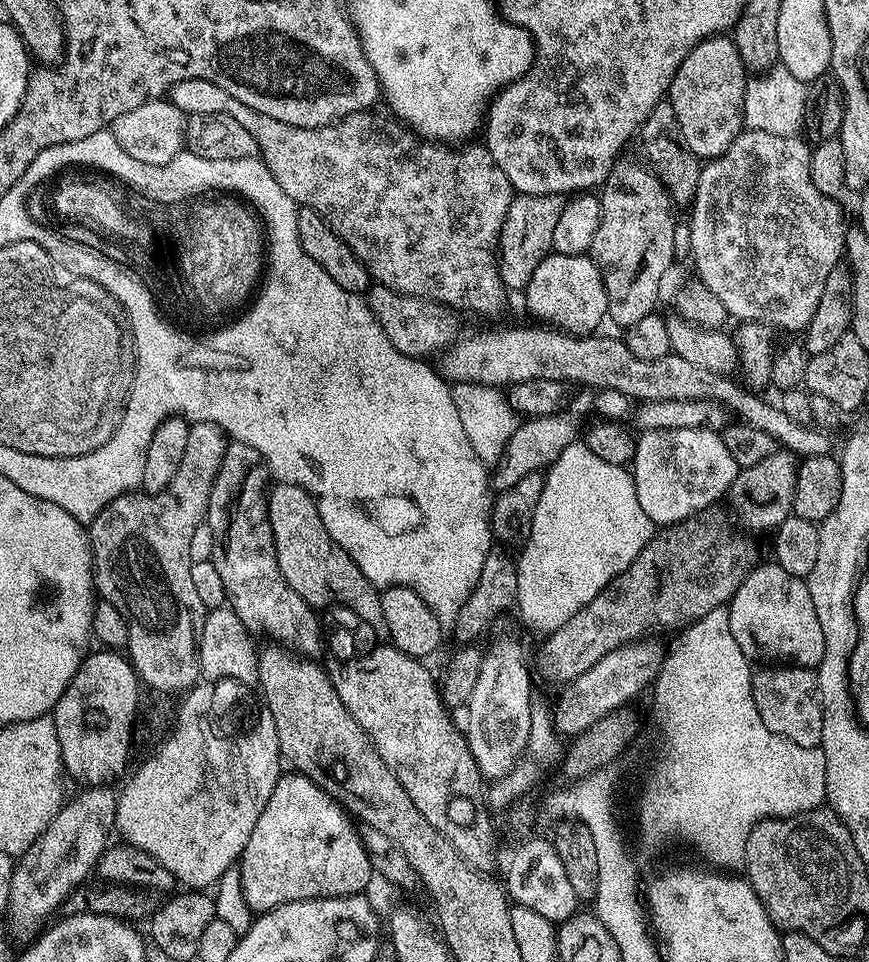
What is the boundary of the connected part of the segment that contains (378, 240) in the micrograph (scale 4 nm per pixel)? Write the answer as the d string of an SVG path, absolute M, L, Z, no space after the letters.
M186 78L186 82L178 82L170 89L170 99L174 106L178 106L178 110L184 112L185 117L207 116L210 110L215 110L225 112L227 116L234 118L234 122L246 126L246 130L250 130L250 134L254 137L254 142L258 142L259 159L263 160L270 174L274 174L278 186L286 190L286 194L297 206L313 208L334 229L338 238L342 238L342 242L346 242L346 246L354 250L356 257L368 267L368 275L375 283L385 284L387 288L395 292L418 296L421 300L434 300L438 304L446 304L449 308L459 310L461 313L481 312L482 315L488 316L503 306L506 289L500 281L498 269L498 241L514 189L512 183L506 178L506 174L502 174L498 162L494 162L490 150L483 143L477 142L477 144L468 144L465 148L456 148L460 146L425 138L391 115L372 116L376 114L371 111L352 114L344 120L339 120L337 124L327 124L324 128L290 126L286 122L278 122L278 118L270 118L270 114L258 114L258 110L250 110L250 106L238 102L234 94L226 94L222 86L214 86L214 82L206 82L206 78Z

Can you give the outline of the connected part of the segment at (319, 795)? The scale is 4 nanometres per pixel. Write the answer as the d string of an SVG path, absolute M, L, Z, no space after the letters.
M295 770L289 773L289 776L288 773L281 775L274 786L274 794L270 794L270 802L266 802L266 810L262 810L262 815L258 817L258 823L250 833L250 842L246 842L246 850L240 855L238 861L240 888L244 891L244 900L256 914L295 900L355 896L363 893L364 887L374 880L372 863L367 850L364 849L364 841L353 817L313 780L300 775Z

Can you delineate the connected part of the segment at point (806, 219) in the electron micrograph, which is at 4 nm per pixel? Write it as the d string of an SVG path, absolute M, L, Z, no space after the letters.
M744 130L721 156L701 167L696 199L690 205L692 229L688 244L696 263L699 283L705 284L726 306L729 317L740 322L767 324L796 334L808 327L830 270L844 260L846 223L840 204L826 198L810 178L812 148L799 135L766 134L766 130Z

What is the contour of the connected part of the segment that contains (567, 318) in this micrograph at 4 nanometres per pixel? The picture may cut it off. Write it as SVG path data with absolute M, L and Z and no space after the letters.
M552 252L545 260L538 262L538 270L534 270L534 274L530 274L530 282L522 290L522 296L528 303L529 310L542 319L539 321L550 326L557 326L578 337L595 333L599 329L596 327L602 322L605 323L608 314L608 295L606 286L602 282L600 267L593 262L591 255L588 254L575 256L574 254Z

